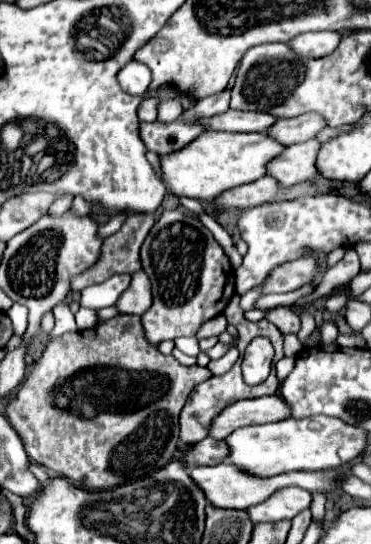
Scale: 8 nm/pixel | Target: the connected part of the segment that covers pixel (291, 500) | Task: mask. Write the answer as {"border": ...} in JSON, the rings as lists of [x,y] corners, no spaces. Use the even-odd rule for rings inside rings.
{"border":[[[282,488],[270,500],[256,504],[254,508],[246,508],[250,520],[258,522],[278,522],[284,518],[294,518],[300,510],[310,506],[310,492],[302,488]]]}

